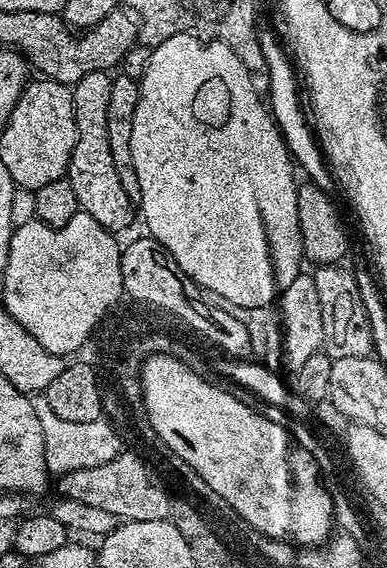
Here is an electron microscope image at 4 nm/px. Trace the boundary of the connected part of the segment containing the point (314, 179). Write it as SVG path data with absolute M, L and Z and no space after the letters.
M258 29L257 39L259 40L259 48L263 48L263 60L265 61L263 74L264 77L269 77L267 106L277 122L277 126L281 129L281 134L285 137L285 147L289 149L289 156L300 169L301 166L305 169L304 177L312 182L314 186L326 192L332 191L335 186L335 179L325 161L324 154L321 152L321 147L317 145L317 139L314 131L311 129L310 119L307 117L306 111L305 114L301 111L303 98L302 95L301 98L297 95L297 82L299 86L299 78L295 73L294 63L287 53L286 47L282 45L272 29Z

